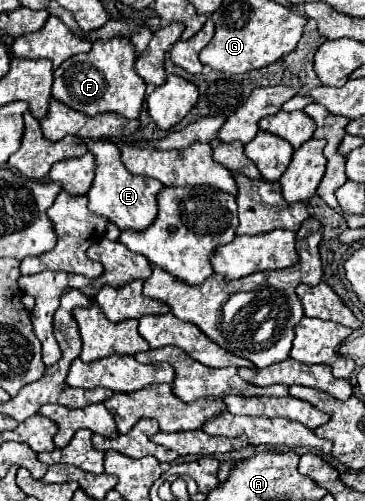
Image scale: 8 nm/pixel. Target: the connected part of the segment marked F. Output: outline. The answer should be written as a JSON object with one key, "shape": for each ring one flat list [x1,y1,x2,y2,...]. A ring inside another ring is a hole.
{"shape":[[111,38,107,42,97,40,87,54,77,54,73,60,65,60,57,70,55,70,55,80,53,80,53,98,61,100,69,108,75,108,79,112,85,112,89,116,95,116,97,112,117,112,125,118,137,118,141,104,145,100,145,82,141,76,137,76,135,68,135,50,129,38]]}

